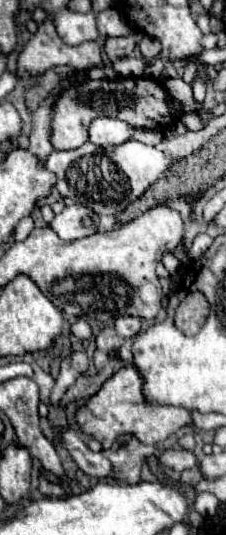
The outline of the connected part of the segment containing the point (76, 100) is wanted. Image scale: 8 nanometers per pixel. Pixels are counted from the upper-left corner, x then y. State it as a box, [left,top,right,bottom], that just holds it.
[50,77,172,149]

